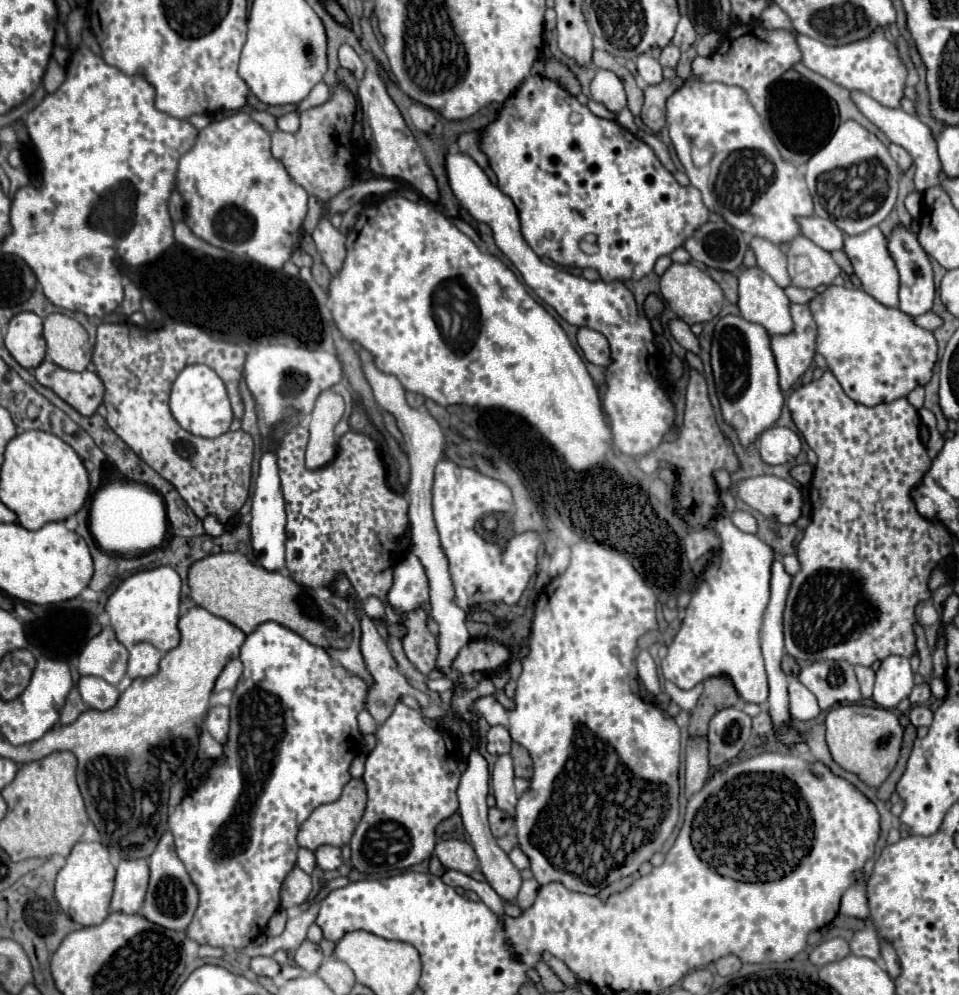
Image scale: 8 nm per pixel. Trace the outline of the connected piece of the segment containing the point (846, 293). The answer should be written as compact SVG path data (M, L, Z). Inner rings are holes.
M838 285L826 287L826 291L816 293L816 297L808 303L808 309L816 321L818 353L826 359L830 371L842 383L842 389L850 399L874 407L878 403L906 397L914 387L926 385L930 381L932 367L938 359L936 339L928 329L918 327L914 319L910 315L904 315L900 309L884 307L862 289L848 289Z

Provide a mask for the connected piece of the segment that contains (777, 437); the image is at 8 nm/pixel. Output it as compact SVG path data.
M780 425L766 429L760 435L758 443L760 443L760 455L768 465L792 463L802 451L802 441L798 433L794 433L788 427L780 427Z

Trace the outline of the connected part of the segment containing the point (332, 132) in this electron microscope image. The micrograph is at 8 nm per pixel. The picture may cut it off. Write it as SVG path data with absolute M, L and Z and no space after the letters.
M336 83L332 87L330 99L324 105L312 107L300 115L298 133L282 133L282 131L272 133L272 155L286 165L294 183L302 185L310 195L318 197L322 203L328 203L344 187L350 187L356 181L352 171L354 157L350 145L354 115L356 115L354 95L344 83Z

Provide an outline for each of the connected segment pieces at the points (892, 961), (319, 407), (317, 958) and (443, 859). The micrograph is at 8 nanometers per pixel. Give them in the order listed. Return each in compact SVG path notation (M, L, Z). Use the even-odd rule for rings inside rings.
M882 939L880 943L882 943L880 955L882 955L882 961L884 961L884 967L886 967L888 975L898 977L900 975L900 965L898 965L898 957L896 957L896 951L894 951L892 943L888 943L886 939Z
M322 391L310 413L310 441L306 449L306 467L328 465L336 455L334 427L344 413L344 399L334 391Z
M302 941L302 945L294 953L294 961L302 969L306 969L308 973L316 973L318 967L320 967L320 963L324 961L324 955L322 955L322 951L320 951L320 947L316 943Z
M446 839L436 843L436 857L448 869L456 869L462 873L472 873L478 867L476 851L470 843L458 839Z

